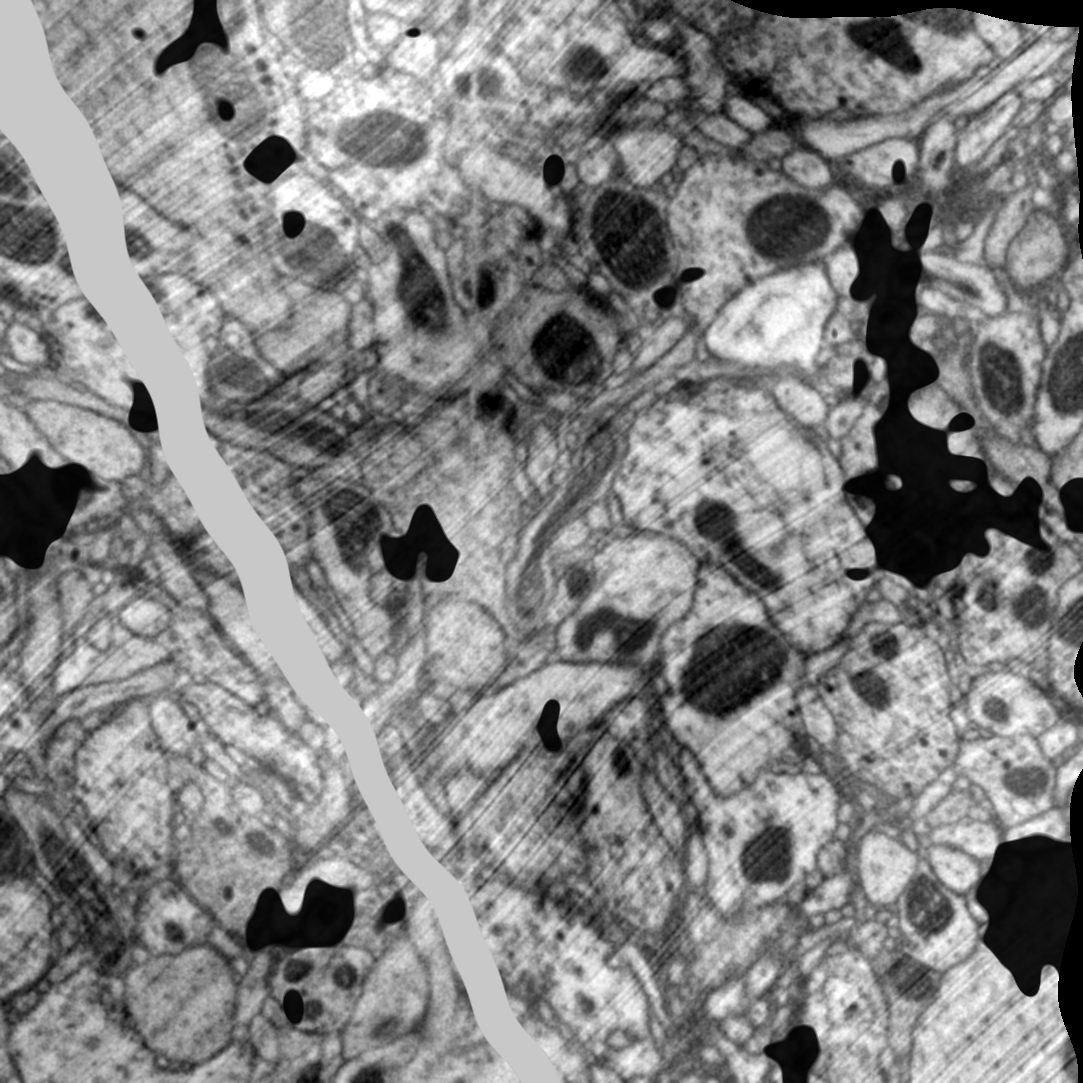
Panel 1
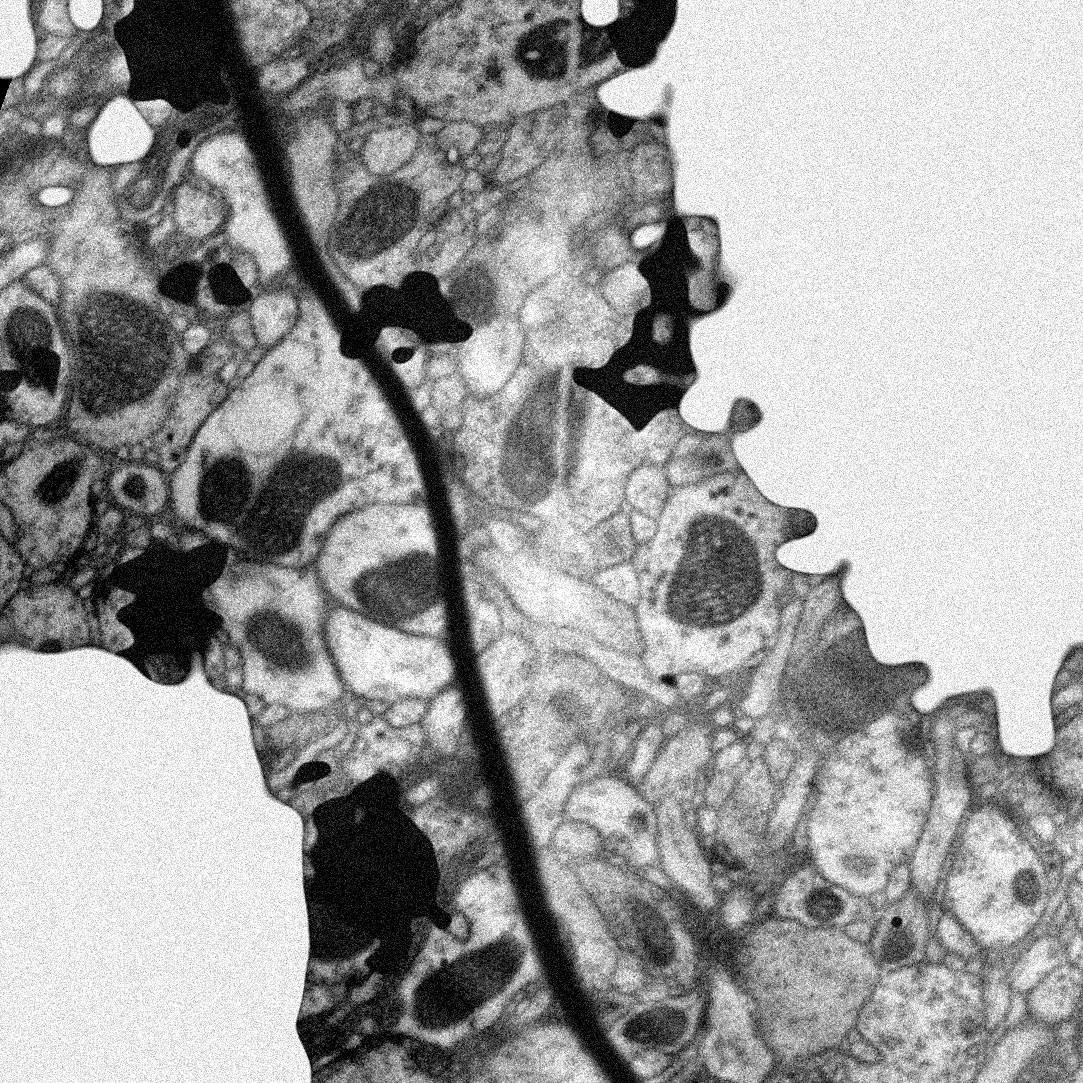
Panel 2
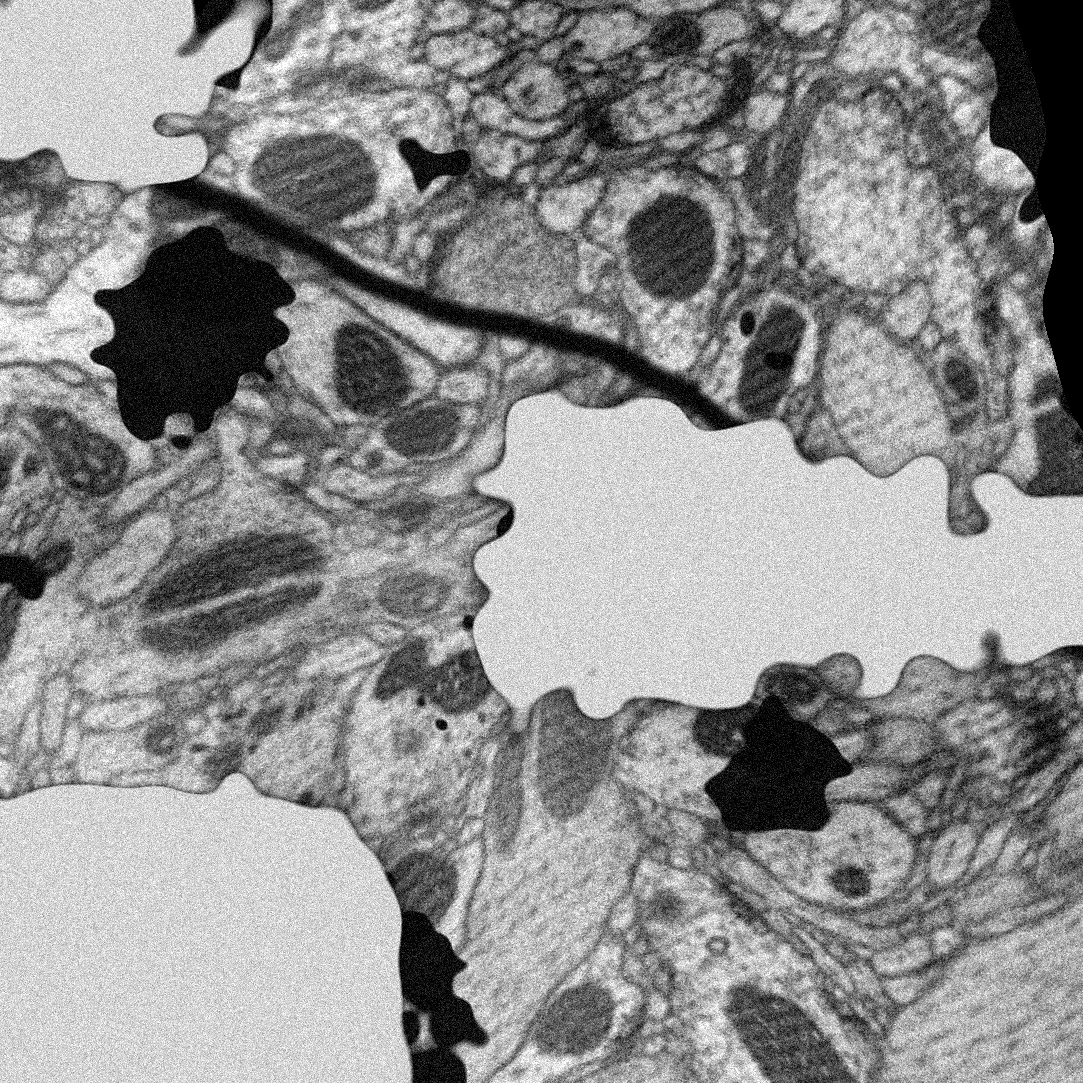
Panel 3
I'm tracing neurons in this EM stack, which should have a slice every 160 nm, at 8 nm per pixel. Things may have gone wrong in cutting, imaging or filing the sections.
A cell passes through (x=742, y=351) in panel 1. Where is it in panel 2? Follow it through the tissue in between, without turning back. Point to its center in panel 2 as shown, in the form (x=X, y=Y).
(x=258, y=221)

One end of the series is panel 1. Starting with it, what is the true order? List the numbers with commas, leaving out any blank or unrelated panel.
1, 2, 3

